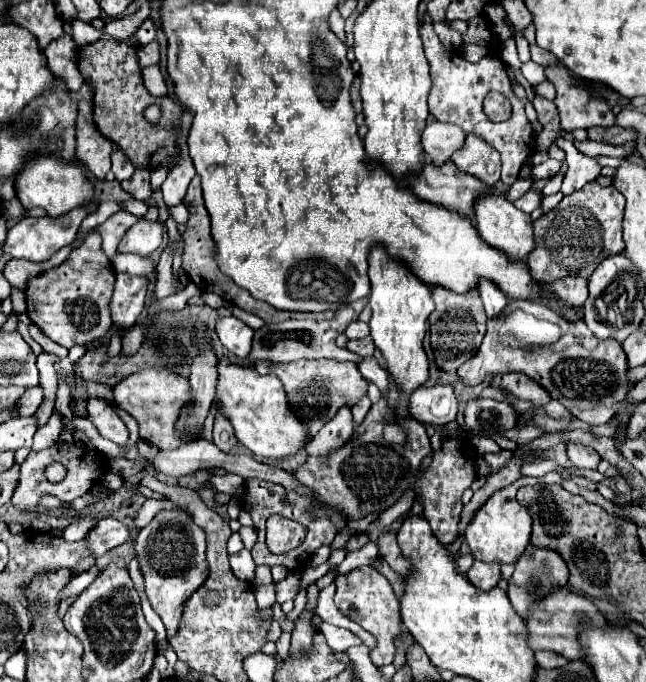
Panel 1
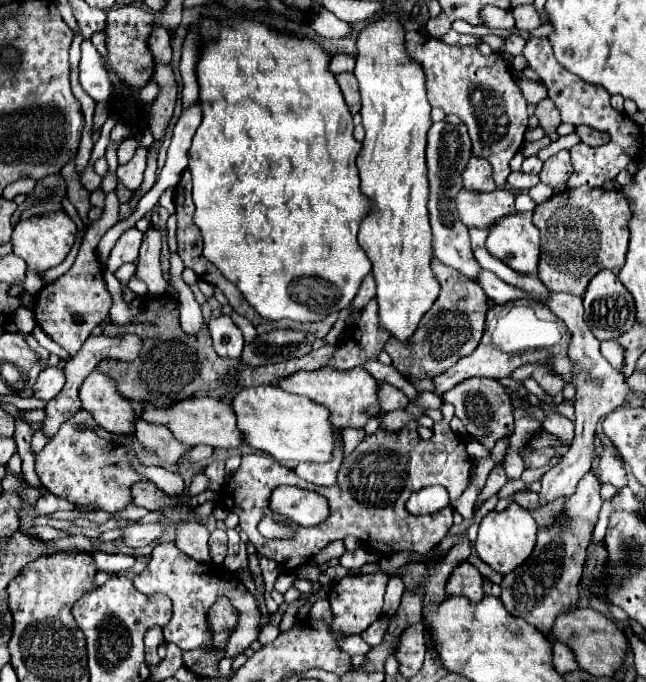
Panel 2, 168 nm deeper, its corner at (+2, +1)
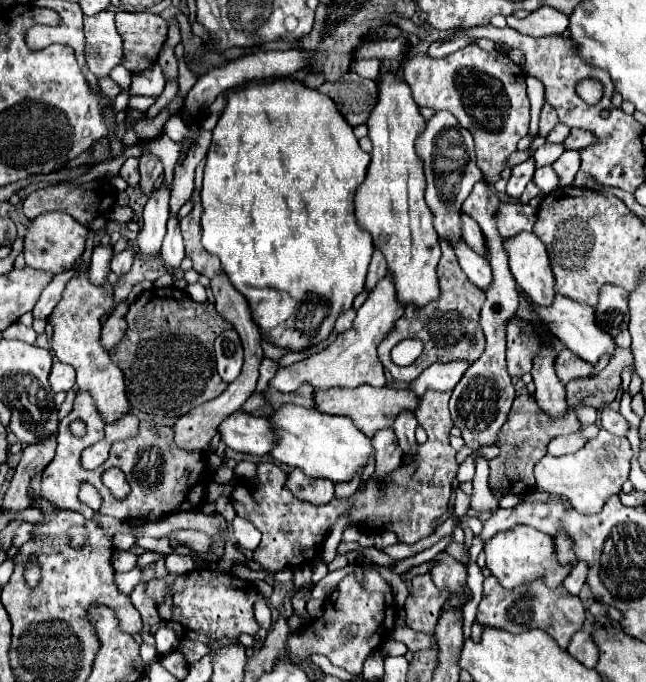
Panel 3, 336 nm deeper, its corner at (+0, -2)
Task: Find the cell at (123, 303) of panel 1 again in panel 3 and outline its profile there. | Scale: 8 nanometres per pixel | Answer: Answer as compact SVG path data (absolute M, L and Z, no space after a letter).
M161 182L153 190L153 194L149 196L143 208L143 228L137 240L145 254L153 254L161 250L161 242L167 232L167 226L165 226L167 218L169 218L169 186Z

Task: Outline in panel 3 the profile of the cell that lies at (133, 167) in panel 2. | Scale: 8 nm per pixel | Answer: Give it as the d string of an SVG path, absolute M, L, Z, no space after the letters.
M127 158L121 172L119 172L129 186L137 186L139 184L139 160L137 158Z

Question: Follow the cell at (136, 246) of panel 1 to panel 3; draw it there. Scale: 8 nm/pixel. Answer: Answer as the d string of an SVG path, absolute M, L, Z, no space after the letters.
M123 250L121 254L117 254L117 256L113 258L113 272L115 272L117 276L127 274L129 268L131 268L131 264L133 264L133 258L135 258L135 254L133 254L131 250Z

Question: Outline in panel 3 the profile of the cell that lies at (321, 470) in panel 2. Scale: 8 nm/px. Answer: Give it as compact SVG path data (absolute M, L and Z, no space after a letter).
M291 470L287 474L287 488L293 492L293 496L317 506L333 500L333 486L335 484L331 480L311 480L301 470Z

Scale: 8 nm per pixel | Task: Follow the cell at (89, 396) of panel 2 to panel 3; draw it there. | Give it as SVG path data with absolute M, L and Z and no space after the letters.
M87 272L69 280L61 302L55 306L49 322L53 324L51 350L59 362L65 362L77 370L77 386L87 390L105 422L113 422L129 412L129 402L125 396L125 380L119 366L109 358L109 352L101 346L101 318L113 308L113 298L103 290L103 286L93 286L87 278Z

